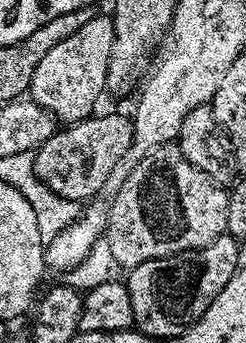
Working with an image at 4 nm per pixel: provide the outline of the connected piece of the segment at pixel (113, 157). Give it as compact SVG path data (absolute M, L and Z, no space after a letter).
M119 113L97 116L91 115L53 133L34 154L33 169L38 180L60 197L78 203L92 200L104 190L112 171L130 150L134 141L132 118Z

